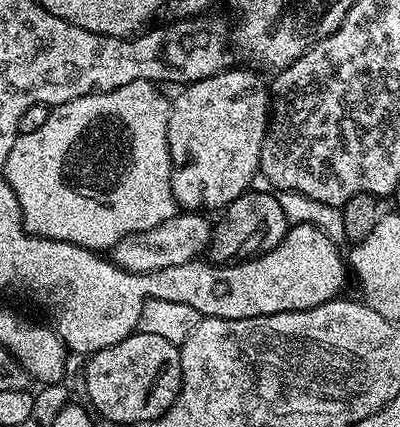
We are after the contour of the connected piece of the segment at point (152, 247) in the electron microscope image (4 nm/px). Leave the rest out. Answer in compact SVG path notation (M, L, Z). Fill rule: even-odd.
M177 213L160 227L125 237L116 247L110 248L109 258L121 269L133 273L165 269L168 265L185 265L200 258L211 246L213 223L207 219L210 218L203 213Z

